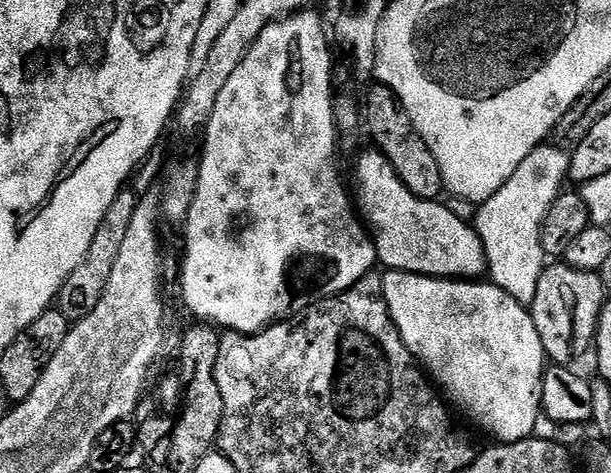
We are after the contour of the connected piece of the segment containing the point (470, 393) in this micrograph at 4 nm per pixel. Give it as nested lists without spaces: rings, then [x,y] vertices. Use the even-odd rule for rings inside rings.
[[[387,270],[383,274],[383,295],[405,348],[460,415],[468,414],[499,444],[520,442],[536,433],[535,425],[543,408],[545,355],[528,307],[483,280],[428,278],[426,274],[406,274],[403,270]]]

